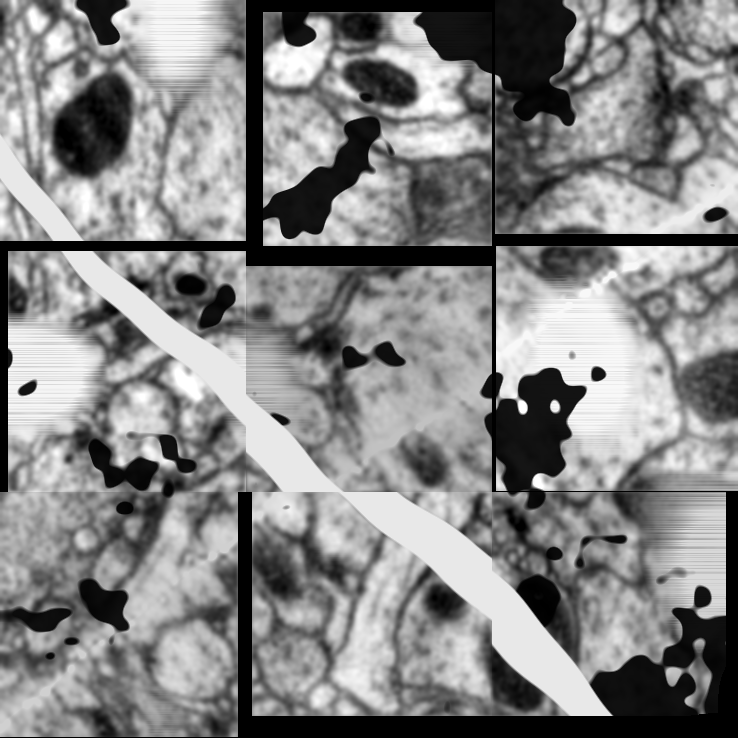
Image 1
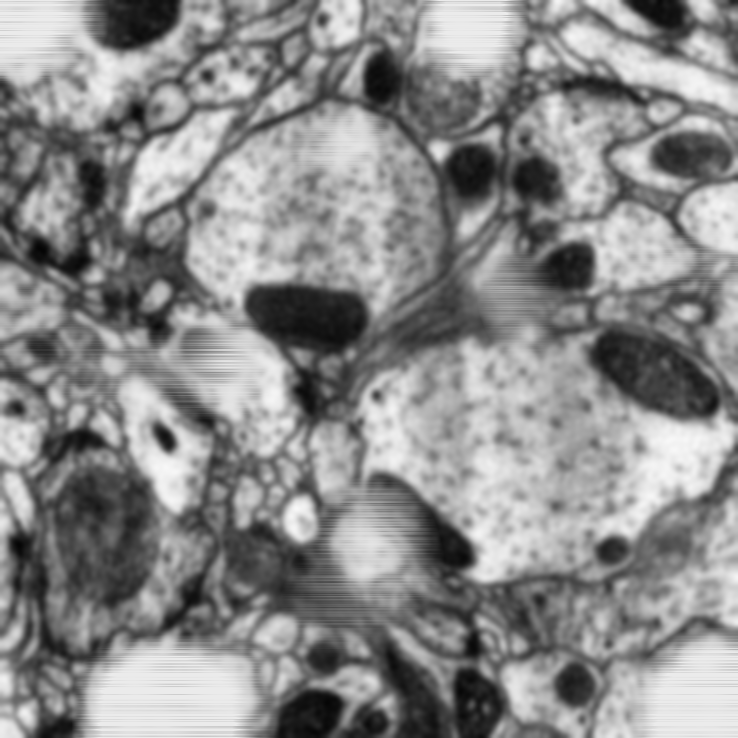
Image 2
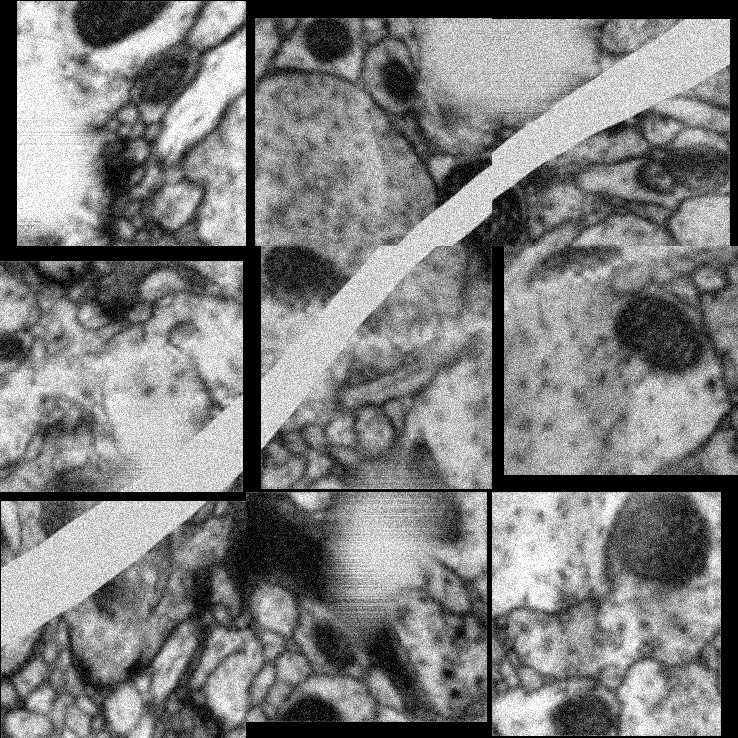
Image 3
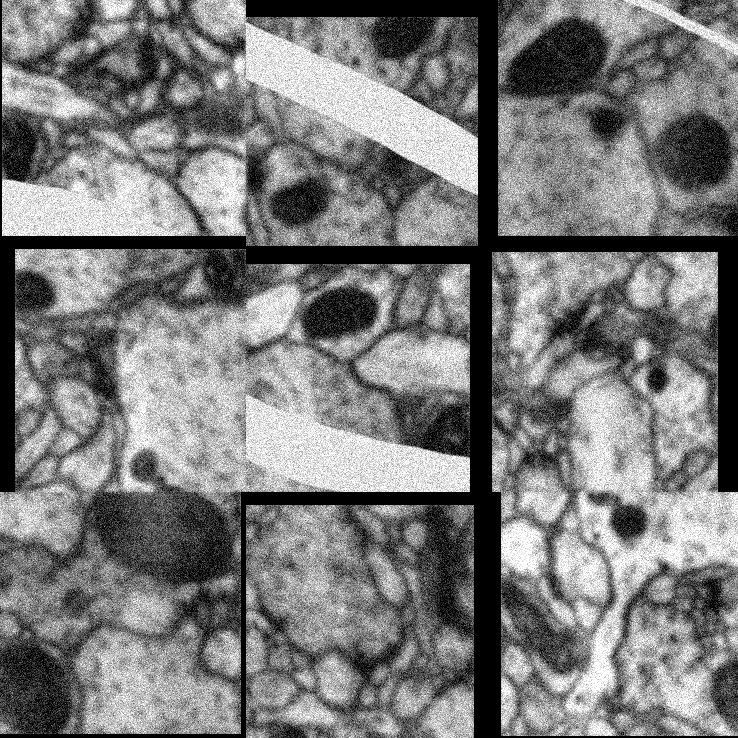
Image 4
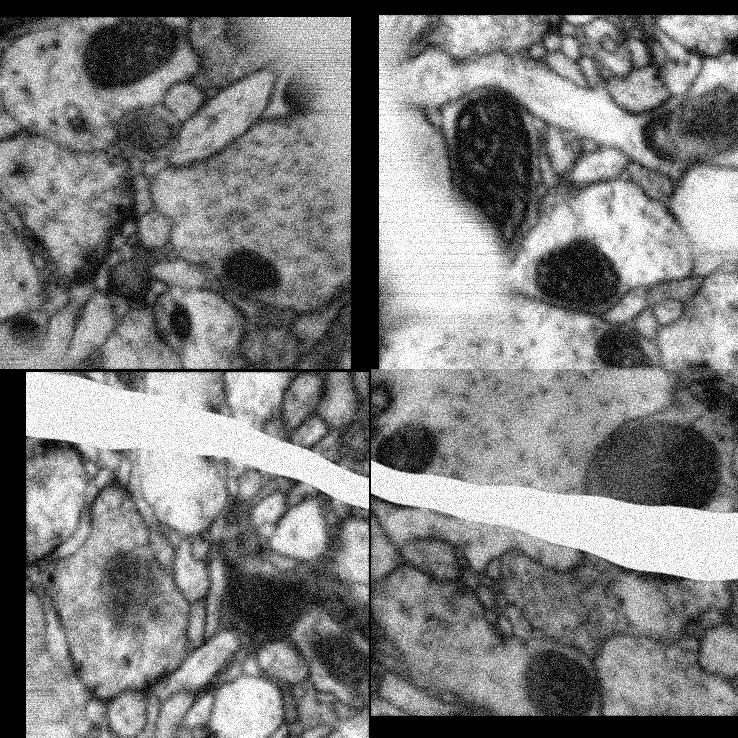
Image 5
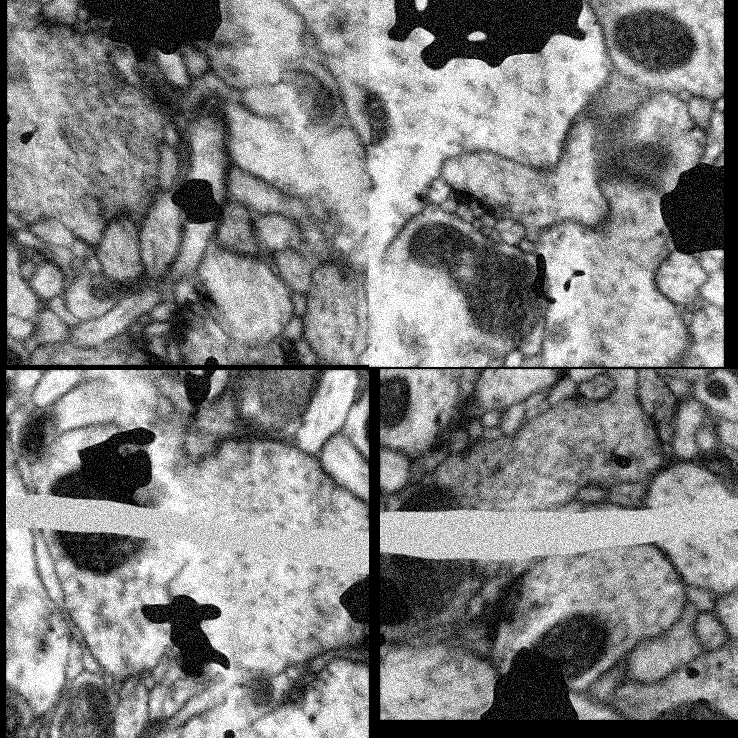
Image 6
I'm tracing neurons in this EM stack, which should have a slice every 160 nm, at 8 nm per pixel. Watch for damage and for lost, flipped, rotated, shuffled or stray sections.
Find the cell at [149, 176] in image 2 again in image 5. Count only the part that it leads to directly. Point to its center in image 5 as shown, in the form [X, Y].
[228, 115]

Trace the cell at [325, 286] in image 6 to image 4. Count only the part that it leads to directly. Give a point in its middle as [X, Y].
[538, 707]

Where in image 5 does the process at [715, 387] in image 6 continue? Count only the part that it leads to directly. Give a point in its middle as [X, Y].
[716, 120]

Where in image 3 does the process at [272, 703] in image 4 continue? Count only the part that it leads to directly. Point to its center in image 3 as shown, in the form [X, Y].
[21, 724]

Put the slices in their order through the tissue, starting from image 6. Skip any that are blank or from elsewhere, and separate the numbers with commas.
6, 1, 4, 5, 3, 2

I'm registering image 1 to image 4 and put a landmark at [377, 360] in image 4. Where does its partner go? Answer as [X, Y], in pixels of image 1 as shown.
[410, 137]

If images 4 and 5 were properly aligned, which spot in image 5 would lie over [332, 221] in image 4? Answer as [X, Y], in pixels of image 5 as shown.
[78, 182]

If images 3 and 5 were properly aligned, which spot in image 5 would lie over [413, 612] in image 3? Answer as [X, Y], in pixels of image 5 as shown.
[402, 594]

